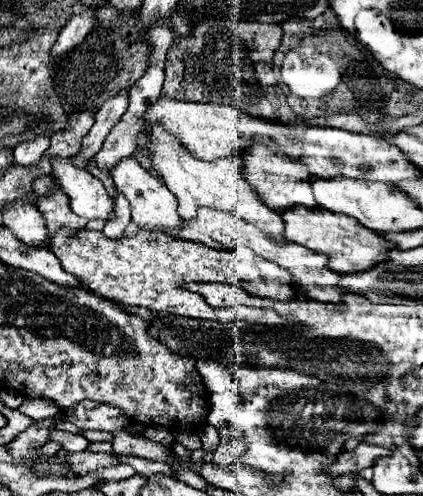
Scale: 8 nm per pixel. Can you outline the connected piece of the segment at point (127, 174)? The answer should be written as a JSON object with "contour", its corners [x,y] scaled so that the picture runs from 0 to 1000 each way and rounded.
{"contour":[[[296,319],[291,327],[281,327],[262,343],[262,359],[272,375],[300,395],[310,411],[310,440],[333,464],[366,464],[366,468],[381,464],[404,472],[409,464],[433,460],[433,444],[418,431],[418,399],[409,395],[409,387],[400,387],[400,379],[390,379],[381,363],[362,359],[324,323]]]}

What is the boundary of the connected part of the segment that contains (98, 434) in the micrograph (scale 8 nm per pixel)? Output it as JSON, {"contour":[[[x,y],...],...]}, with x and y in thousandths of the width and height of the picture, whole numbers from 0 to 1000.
{"contour":[[[189,867],[189,875],[196,875],[210,891],[262,891],[267,885],[267,877],[251,869]]]}

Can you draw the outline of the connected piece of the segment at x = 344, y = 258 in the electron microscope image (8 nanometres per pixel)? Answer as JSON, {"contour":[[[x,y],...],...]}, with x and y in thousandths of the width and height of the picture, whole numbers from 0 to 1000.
{"contour":[[[693,415],[678,427],[664,427],[674,448],[674,480],[683,488],[702,488],[730,504],[773,512],[773,536],[792,548],[858,548],[872,544],[910,524],[920,524],[920,508],[934,504],[934,492],[910,488],[905,476],[868,464],[863,456],[844,452],[825,435],[768,427],[768,423],[726,423],[716,415]]]}

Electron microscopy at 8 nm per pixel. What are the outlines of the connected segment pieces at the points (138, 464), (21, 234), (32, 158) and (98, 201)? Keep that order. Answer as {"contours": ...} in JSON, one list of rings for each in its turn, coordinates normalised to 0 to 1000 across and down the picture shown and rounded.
{"contours":[[[[281,919],[281,927],[296,931],[296,935],[305,935],[305,940],[314,940],[314,944],[324,944],[324,952],[329,952],[333,960],[343,960],[343,964],[362,960],[366,952],[385,952],[385,956],[409,960],[400,940],[390,940],[390,935],[381,935],[381,931],[366,931],[366,927],[362,927],[362,931],[357,931],[357,927],[333,927],[329,919],[324,919],[324,923],[319,923],[319,919]]],[[[40,399],[31,419],[12,423],[7,452],[69,500],[106,500],[116,488],[116,472],[106,460],[106,444],[87,415],[54,411],[54,399]]],[[[87,278],[78,286],[50,286],[45,298],[35,298],[35,306],[31,306],[35,310],[35,327],[73,335],[102,315],[111,294],[116,294],[116,278]]],[[[130,319],[125,351],[139,359],[144,383],[163,395],[168,423],[182,435],[201,444],[234,440],[243,448],[258,448],[267,440],[272,407],[253,391],[234,359],[225,359],[206,343],[177,339],[163,319]]]]}

